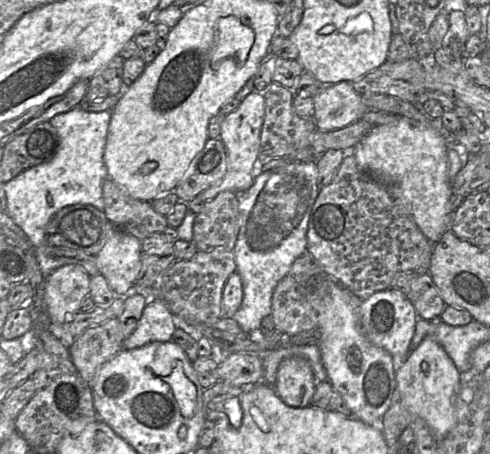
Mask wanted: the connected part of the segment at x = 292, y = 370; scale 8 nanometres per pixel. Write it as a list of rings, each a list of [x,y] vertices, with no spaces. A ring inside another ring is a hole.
[[[300,357],[284,359],[279,364],[273,387],[286,405],[293,408],[310,406],[316,381],[308,361]]]

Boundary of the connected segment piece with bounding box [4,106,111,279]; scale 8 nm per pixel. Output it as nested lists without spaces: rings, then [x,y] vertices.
[[[77,106],[68,112],[54,116],[50,123],[59,137],[59,147],[54,157],[46,163],[28,168],[4,184],[7,199],[7,213],[31,240],[40,271],[46,279],[54,270],[62,267],[62,261],[48,254],[46,226],[50,219],[61,209],[70,205],[92,205],[104,211],[102,184],[108,178],[104,163],[104,149],[111,120],[111,111],[90,112]]]

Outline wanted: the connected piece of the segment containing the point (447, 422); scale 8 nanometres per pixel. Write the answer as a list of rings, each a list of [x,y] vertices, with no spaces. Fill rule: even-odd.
[[[426,336],[418,347],[401,362],[395,375],[396,391],[403,406],[423,419],[436,438],[444,438],[455,426],[454,401],[460,383],[460,373],[442,346]]]

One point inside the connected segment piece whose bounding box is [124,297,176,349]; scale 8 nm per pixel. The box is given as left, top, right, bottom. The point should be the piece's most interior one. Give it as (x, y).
(156, 324)

